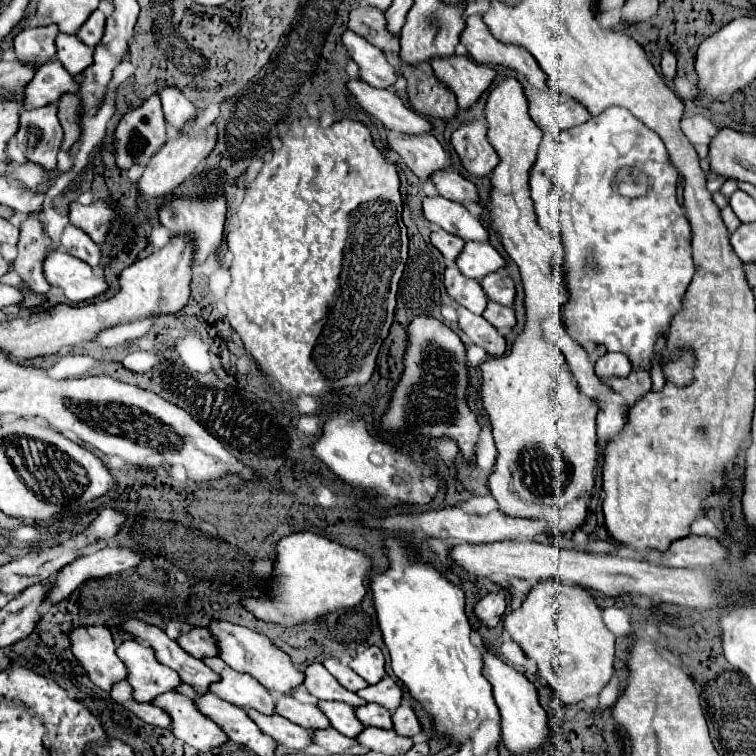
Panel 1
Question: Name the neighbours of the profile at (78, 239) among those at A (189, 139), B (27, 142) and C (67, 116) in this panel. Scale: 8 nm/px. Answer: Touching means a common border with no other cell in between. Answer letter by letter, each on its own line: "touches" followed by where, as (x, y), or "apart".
A: apart
B: apart
C: apart

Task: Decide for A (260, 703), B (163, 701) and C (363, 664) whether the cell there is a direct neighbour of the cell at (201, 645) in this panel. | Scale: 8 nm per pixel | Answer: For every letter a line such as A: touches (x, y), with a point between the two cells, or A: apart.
A: touches (210, 657)
B: apart
C: apart

